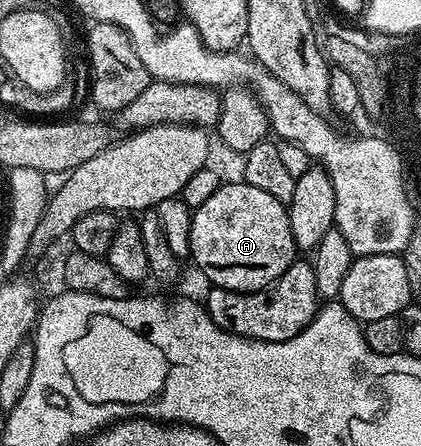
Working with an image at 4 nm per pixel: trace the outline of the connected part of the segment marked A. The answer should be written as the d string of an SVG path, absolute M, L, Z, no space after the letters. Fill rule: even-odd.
M243 181L221 182L214 197L195 207L190 225L190 249L191 262L196 262L197 269L209 279L209 284L225 287L227 291L261 291L282 277L298 258L298 248L290 233L287 206L270 197L270 193L262 193L262 189L254 189L254 185Z

